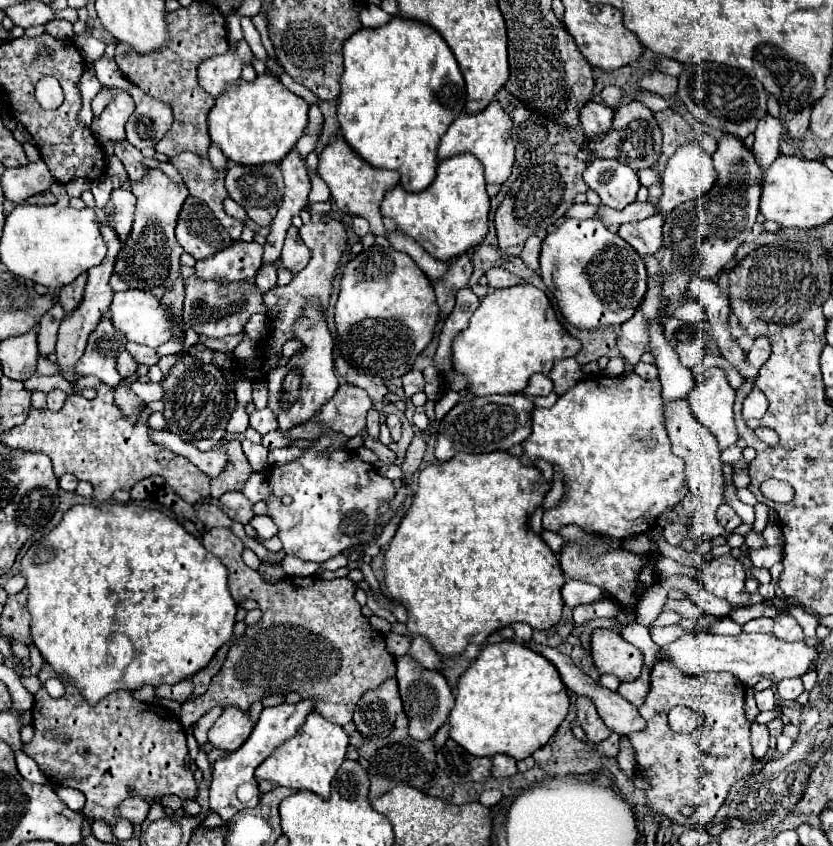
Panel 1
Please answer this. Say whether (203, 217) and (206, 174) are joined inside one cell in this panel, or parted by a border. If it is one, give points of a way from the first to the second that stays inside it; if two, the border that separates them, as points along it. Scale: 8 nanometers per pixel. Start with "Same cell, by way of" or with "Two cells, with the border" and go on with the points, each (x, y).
Two cells, with the border (190, 195), (201, 199), (201, 202), (205, 202), (212, 209), (218, 223), (221, 223), (221, 226), (232, 238), (232, 241)

